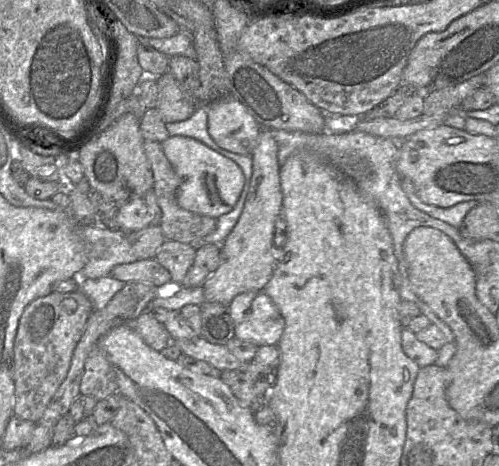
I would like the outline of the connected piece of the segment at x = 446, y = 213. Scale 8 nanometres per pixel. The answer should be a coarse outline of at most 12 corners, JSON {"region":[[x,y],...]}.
{"region":[[409,180],[401,186],[415,208],[457,228],[478,203],[469,200],[442,208],[424,203]]}

